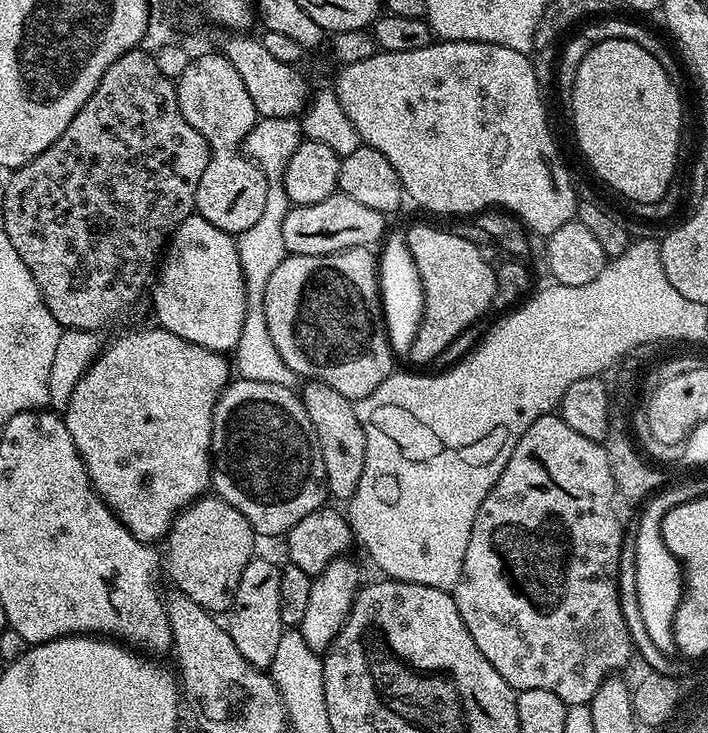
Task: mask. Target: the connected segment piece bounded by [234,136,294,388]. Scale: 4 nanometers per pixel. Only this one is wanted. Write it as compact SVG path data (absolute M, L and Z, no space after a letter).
M256 136L256 163L260 165L260 175L268 180L266 210L262 210L262 218L258 218L258 222L254 222L254 226L250 226L250 230L239 233L235 237L238 258L240 259L242 274L244 275L244 293L248 295L248 313L244 315L240 343L234 349L234 360L236 356L237 362L240 363L239 375L241 377L257 380L258 382L274 382L274 386L292 388L294 384L292 371L290 366L286 366L286 362L282 362L278 350L274 350L274 342L270 339L270 330L266 327L266 314L264 313L266 282L270 282L270 274L274 274L274 270L278 267L278 262L282 262L286 255L284 243L282 242L282 222L288 213L290 201L284 189L284 171L286 166L282 166L282 169L280 169L280 144L288 144L288 136Z

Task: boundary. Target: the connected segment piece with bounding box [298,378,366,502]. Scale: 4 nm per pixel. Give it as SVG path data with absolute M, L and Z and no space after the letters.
M315 378L305 384L308 385L299 389L298 395L304 402L304 409L318 438L327 495L331 499L333 496L336 500L347 502L358 486L358 478L362 478L362 466L366 458L366 434L362 430L362 422L358 422L355 403L338 394L338 390Z

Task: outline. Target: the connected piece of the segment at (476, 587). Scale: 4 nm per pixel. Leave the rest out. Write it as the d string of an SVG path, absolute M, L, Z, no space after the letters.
M549 414L535 420L526 430L526 434L522 434L522 438L517 442L510 454L508 464L502 470L498 482L494 482L494 486L490 490L490 494L486 494L482 506L478 506L478 514L474 518L474 526L470 530L470 542L466 546L466 558L462 566L460 581L456 583L454 589L456 605L458 606L458 614L462 614L462 622L466 622L466 630L470 630L470 638L474 638L474 646L478 646L478 650L482 650L486 662L490 662L490 666L494 666L494 670L498 670L498 674L502 674L502 678L506 678L508 685L517 693L525 692L526 690L550 690L554 694L558 694L558 698L562 698L562 702L566 705L591 705L598 686L602 686L602 682L607 680L609 676L619 673L621 671L619 668L626 667L628 659L633 659L634 649L630 638L630 630L626 630L626 618L622 618L622 606L618 602L618 558L620 557L620 541L625 539L626 532L620 529L620 520L616 517L616 504L618 505L618 497L614 486L614 478L610 474L607 447L601 441L586 438L583 434L578 434L578 430L572 429L571 426L566 426L566 422L559 414Z

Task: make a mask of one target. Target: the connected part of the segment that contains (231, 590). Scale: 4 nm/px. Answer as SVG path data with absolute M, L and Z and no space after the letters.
M205 494L187 504L168 529L167 579L169 576L176 583L175 591L179 595L198 602L208 612L227 613L236 597L238 578L242 578L242 570L254 559L256 543L255 530L234 506L215 494Z

